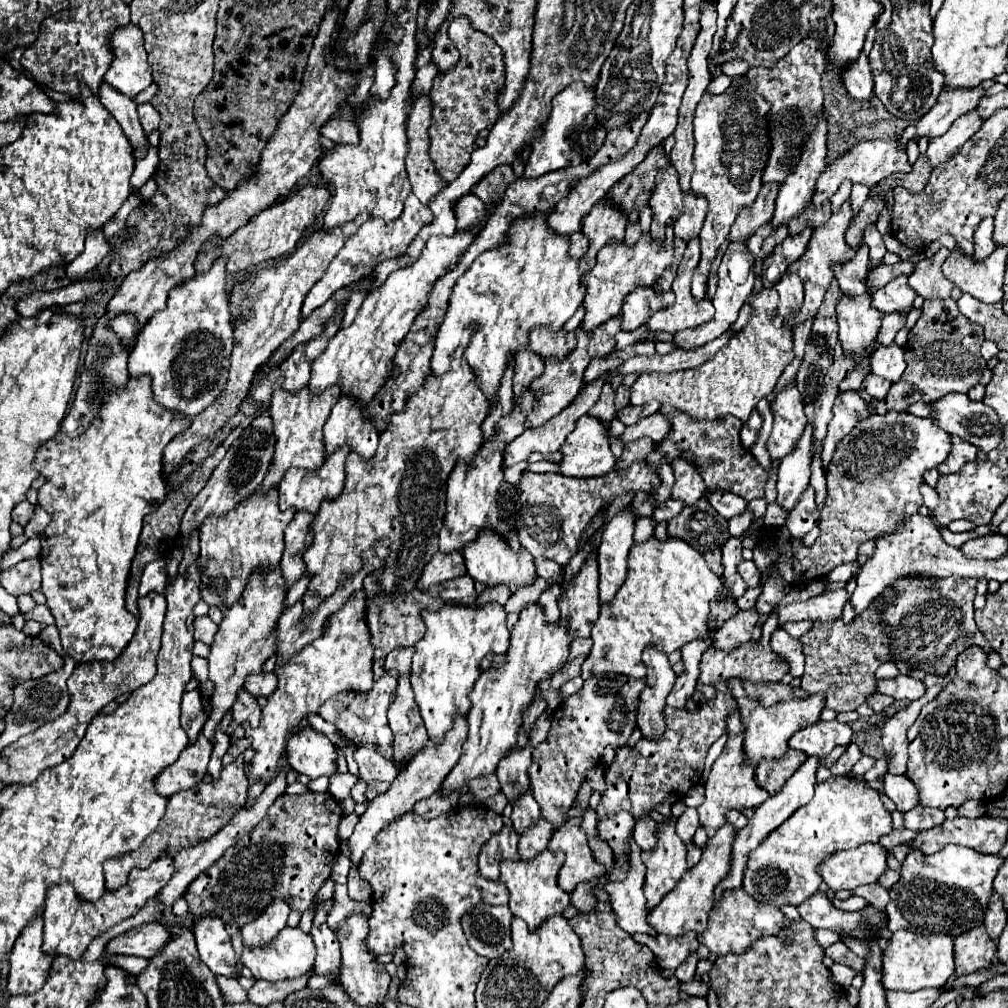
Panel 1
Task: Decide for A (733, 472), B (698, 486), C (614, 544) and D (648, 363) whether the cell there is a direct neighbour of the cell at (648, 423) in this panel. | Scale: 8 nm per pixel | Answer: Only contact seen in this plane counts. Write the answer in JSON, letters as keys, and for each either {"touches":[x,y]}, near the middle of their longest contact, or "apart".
{"A":{"touches":[669,425]},"B":"apart","C":"apart","D":"apart"}

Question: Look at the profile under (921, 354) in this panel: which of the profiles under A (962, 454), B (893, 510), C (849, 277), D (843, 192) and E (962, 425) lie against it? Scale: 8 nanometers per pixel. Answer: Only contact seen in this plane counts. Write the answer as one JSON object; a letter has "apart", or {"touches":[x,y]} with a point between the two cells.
{"A":"apart","B":{"touches":[897,410]},"C":"apart","D":"apart","E":{"touches":[947,394]}}

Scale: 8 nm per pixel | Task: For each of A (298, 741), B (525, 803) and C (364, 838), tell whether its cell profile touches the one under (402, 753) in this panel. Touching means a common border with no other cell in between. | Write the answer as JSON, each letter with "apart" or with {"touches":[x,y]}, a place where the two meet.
{"A":"apart","B":"apart","C":{"touches":[418,751]}}

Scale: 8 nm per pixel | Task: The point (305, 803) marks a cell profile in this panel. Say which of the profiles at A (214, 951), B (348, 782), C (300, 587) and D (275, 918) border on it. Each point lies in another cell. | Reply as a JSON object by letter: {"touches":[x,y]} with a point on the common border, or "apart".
{"A":{"touches":[213,915]},"B":{"touches":[333,797]},"C":"apart","D":{"touches":[267,907]}}

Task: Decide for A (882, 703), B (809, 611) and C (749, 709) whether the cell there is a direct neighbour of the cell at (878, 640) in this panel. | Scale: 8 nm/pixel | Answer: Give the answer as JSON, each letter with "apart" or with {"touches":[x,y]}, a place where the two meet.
{"A":{"touches":[870,694]},"B":{"touches":[827,620]},"C":{"touches":[820,691]}}

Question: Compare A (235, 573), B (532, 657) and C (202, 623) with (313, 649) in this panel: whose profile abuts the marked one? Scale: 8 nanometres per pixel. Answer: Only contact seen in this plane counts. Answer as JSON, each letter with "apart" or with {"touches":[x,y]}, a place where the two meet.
{"A":"apart","B":"apart","C":"apart"}

